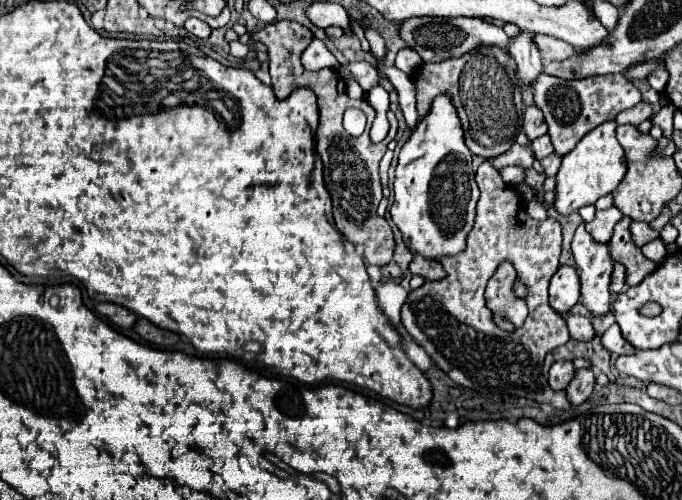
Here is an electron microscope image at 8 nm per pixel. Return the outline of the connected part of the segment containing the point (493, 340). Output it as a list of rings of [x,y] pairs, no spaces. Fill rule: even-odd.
[[[485,160],[475,175],[475,181],[480,190],[479,202],[477,202],[477,218],[475,224],[467,236],[467,246],[463,252],[455,256],[443,256],[439,258],[439,264],[447,272],[445,278],[425,282],[417,290],[409,292],[407,302],[403,304],[401,310],[401,320],[411,338],[431,356],[431,360],[451,376],[461,386],[467,386],[477,392],[491,392],[491,394],[513,394],[513,396],[525,396],[531,400],[537,400],[539,404],[551,404],[553,408],[559,410],[569,410],[573,404],[569,402],[565,390],[555,392],[547,384],[547,380],[541,374],[541,364],[547,354],[547,350],[553,350],[557,346],[563,346],[569,340],[567,326],[563,322],[563,316],[559,316],[547,300],[547,286],[551,276],[559,268],[559,256],[561,256],[561,226],[557,220],[547,218],[545,222],[535,222],[529,218],[525,208],[521,206],[523,200],[519,202],[519,194],[511,184],[505,184],[495,170],[495,166]],[[511,262],[517,270],[519,282],[527,286],[527,306],[529,306],[529,316],[521,328],[515,328],[513,332],[501,330],[495,320],[493,312],[485,304],[485,288],[489,278],[495,274],[499,264]]]

